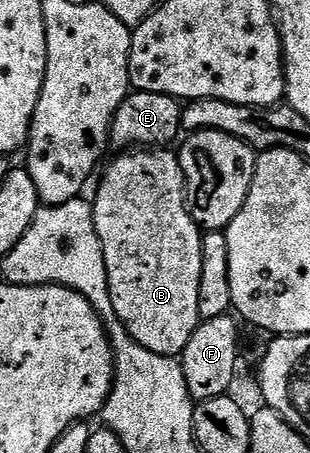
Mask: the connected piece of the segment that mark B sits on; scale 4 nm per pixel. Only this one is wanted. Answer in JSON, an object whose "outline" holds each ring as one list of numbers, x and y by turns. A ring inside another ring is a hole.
{"outline":[[158,146,153,150,126,150,111,162,98,184,98,193,92,196,94,205,94,221,96,222,96,234,100,234,100,242,104,246,104,262,108,270,108,290,112,294,112,306,124,322,128,334,144,350,152,350,152,354,161,356,181,357,184,346,188,346,188,338,198,329,200,323,200,262,202,261,203,229,192,218,190,209,186,206,186,179,182,173,182,167,178,161,177,151,167,150]]}

